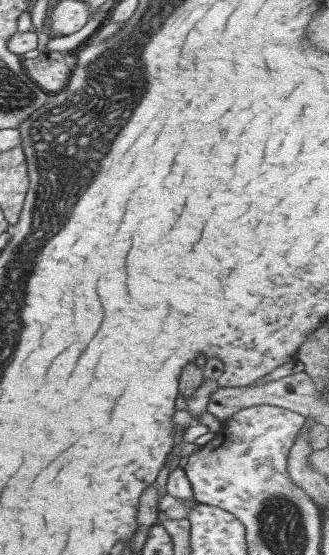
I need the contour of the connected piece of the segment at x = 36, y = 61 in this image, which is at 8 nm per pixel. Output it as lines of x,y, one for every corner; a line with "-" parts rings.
50,51
40,53
34,59
25,59
22,62
29,78
37,83
42,90
56,92
64,90
67,86
71,65
66,64
66,60
60,51

